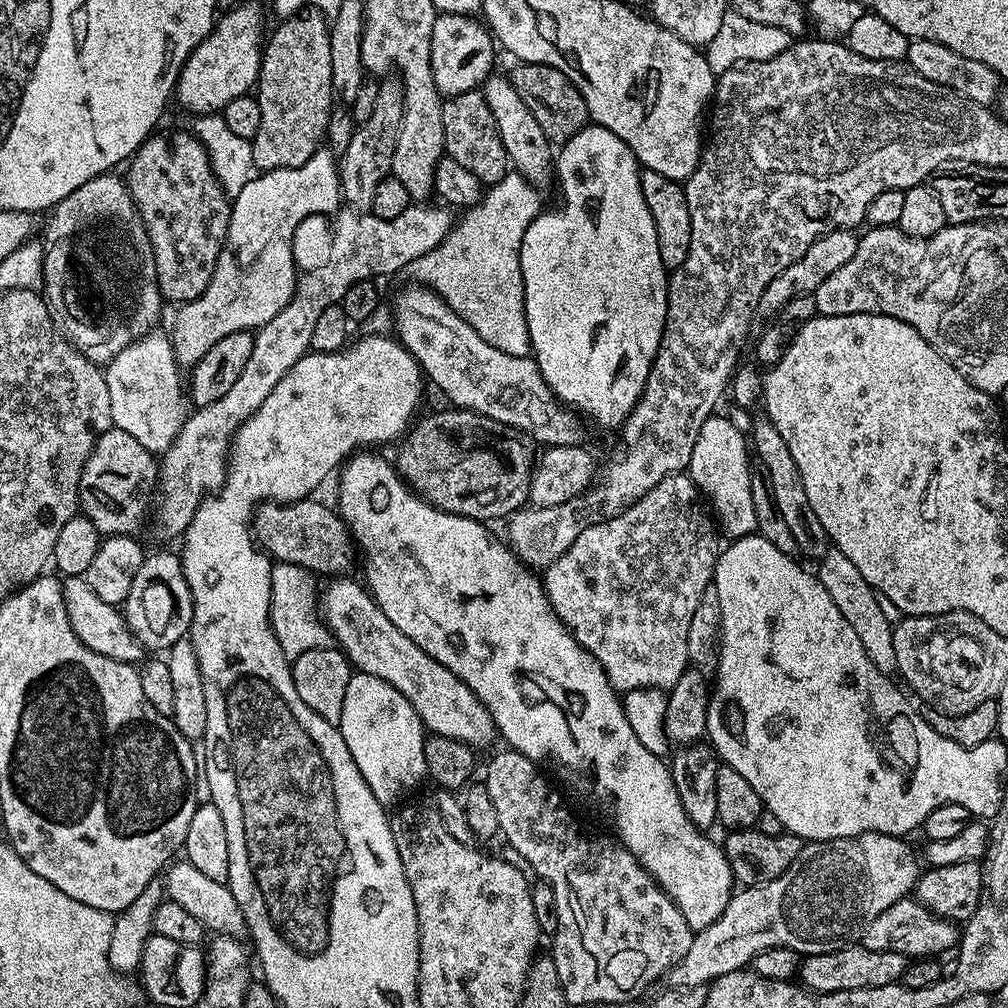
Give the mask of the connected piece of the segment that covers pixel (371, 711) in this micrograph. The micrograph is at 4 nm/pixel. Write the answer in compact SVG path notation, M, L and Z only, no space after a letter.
M365 672L353 674L346 686L346 698L342 701L342 718L338 727L362 778L366 778L366 786L370 786L374 798L378 798L380 804L399 805L408 798L403 796L410 795L423 780L426 780L428 767L424 757L424 723L418 718L414 706L410 706L406 698L402 698L402 694L394 690L394 686L390 686L390 682L382 682L382 678L374 678Z

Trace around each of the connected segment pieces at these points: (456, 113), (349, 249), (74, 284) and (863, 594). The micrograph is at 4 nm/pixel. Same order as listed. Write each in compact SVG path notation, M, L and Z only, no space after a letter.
M475 90L449 96L442 106L442 134L444 135L444 151L454 162L459 162L465 170L470 170L481 185L491 186L508 175L510 161L506 154L506 146L502 146L502 134L498 134L498 122L494 122L494 114L490 114L490 106L486 106L483 91Z
M413 206L402 210L402 214L398 214L398 218L378 218L371 214L361 214L356 210L344 210L335 217L336 221L332 224L332 233L328 236L328 216L311 216L306 218L298 226L298 230L294 230L294 238L292 239L292 249L294 250L294 260L297 269L300 273L296 282L296 289L292 297L286 302L286 306L282 306L282 310L278 310L278 314L274 314L274 318L270 318L270 322L266 322L255 333L256 341L254 342L254 350L250 350L250 359L246 361L246 370L242 370L242 375L239 376L238 382L234 382L234 386L230 386L230 391L227 394L222 394L222 398L218 398L218 402L210 402L210 406L196 408L195 411L185 419L184 424L180 427L180 433L176 436L174 442L165 452L159 457L158 460L158 499L154 504L154 512L156 508L156 532L164 540L172 540L175 538L183 537L184 531L188 529L188 523L196 516L198 506L204 500L204 497L209 494L219 492L220 487L224 485L224 480L228 477L228 454L232 446L232 438L235 436L236 431L241 428L246 422L246 418L250 418L250 414L254 414L254 410L258 410L258 406L262 406L262 402L266 402L266 398L270 395L270 390L274 390L274 386L278 386L278 382L282 382L282 378L294 366L294 362L298 362L302 357L307 356L311 346L312 339L314 338L314 326L318 322L318 317L322 314L322 310L326 310L326 306L334 306L340 304L344 299L346 290L350 290L350 286L354 286L363 280L372 280L376 276L392 276L395 272L403 273L408 265L414 262L414 258L422 258L422 254L426 254L430 250L434 250L434 246L439 244L447 238L448 233L454 227L454 217L448 212L449 209L444 206L440 208L424 208L428 206Z
M116 174L95 176L94 178L90 178L90 182L82 182L82 186L78 186L78 190L74 190L74 194L62 198L62 202L51 209L49 216L52 217L49 218L48 225L44 228L44 236L42 235L42 243L44 245L43 298L48 304L52 321L59 328L61 334L83 356L90 358L90 362L106 366L115 356L122 354L122 350L126 350L126 346L130 346L135 340L140 340L146 333L153 331L159 325L156 323L160 320L162 297L160 295L160 287L158 286L158 278L156 277L154 250L150 244L150 234L146 232L146 226L142 222L139 210L136 209L136 203L133 202L132 196L128 192L127 183L121 177L119 180Z
M835 546L829 547L827 554L819 557L818 564L820 564L818 575L822 586L826 586L826 594L830 594L842 618L850 622L850 627L853 628L854 634L858 634L862 646L866 646L866 654L870 662L874 662L878 670L889 674L895 673L896 659L892 637L894 624L882 614L881 608L878 607L877 592L868 585L866 578L862 578L862 573L854 567L854 562L850 562L850 558L846 558L846 554L842 554L842 550L838 550Z

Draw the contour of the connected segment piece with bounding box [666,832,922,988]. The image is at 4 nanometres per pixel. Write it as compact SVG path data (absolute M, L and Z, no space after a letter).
M863 832L850 838L805 843L798 858L794 858L788 869L778 874L778 878L765 884L741 887L729 900L726 910L722 910L719 918L693 935L690 950L686 950L682 962L678 962L667 972L667 987L709 985L722 974L748 968L752 957L771 948L793 948L801 957L805 957L849 947L855 941L852 939L855 936L857 939L864 927L874 922L874 918L878 918L878 914L882 914L886 906L894 906L894 902L905 899L915 889L922 868L918 863L917 853L916 856L912 853L908 842L907 839L890 834Z

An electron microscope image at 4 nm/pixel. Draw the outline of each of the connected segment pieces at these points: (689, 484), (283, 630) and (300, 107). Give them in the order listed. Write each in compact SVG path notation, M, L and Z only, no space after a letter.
M688 474L662 478L626 511L582 530L570 550L549 564L543 573L544 593L554 614L600 663L617 693L639 688L671 690L690 667L687 654L690 620L702 592L713 583L716 559L722 551L717 525L700 502L702 496Z
M297 564L272 565L272 585L270 586L270 622L278 644L282 646L289 661L296 660L298 654L315 648L331 648L334 641L332 631L318 615L318 588L317 577L307 568Z
M304 8L295 16L289 16L279 21L280 25L276 29L271 29L264 46L264 57L260 63L260 79L257 80L254 89L254 95L258 106L262 110L262 123L258 125L258 134L252 140L252 149L254 150L254 162L257 169L269 172L279 168L293 168L302 166L302 162L310 162L310 158L325 143L328 134L328 119L334 107L334 93L332 90L332 75L330 74L330 20L323 16L317 8Z

